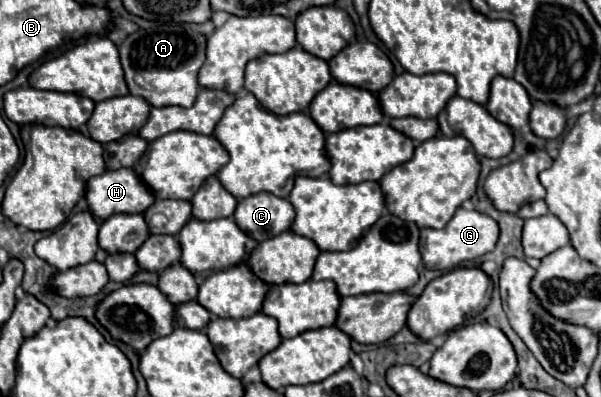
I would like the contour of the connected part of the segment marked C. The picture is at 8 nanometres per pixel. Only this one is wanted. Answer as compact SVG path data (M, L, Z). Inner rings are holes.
M256 193L238 201L234 211L236 225L254 241L262 243L270 237L288 231L292 225L294 209L288 199L272 193Z

